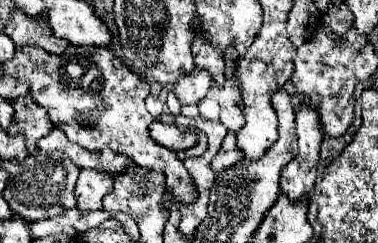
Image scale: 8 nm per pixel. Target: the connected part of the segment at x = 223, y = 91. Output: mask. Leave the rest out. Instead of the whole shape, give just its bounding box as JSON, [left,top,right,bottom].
[199,47,245,131]

